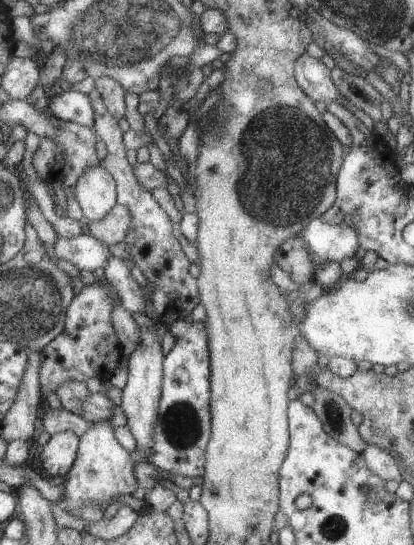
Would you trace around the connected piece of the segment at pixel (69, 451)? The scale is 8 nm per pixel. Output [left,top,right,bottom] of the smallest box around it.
[40,432,80,476]

